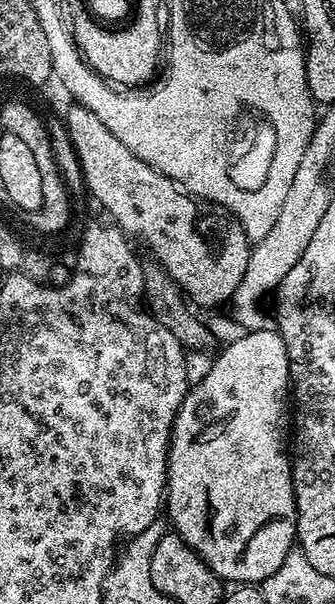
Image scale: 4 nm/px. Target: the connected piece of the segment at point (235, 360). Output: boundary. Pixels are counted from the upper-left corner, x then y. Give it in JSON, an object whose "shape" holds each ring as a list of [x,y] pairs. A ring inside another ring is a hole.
{"shape":[[[275,330],[244,332],[224,349],[215,353],[209,373],[189,387],[188,397],[182,402],[176,420],[172,423],[172,439],[168,441],[168,482],[166,485],[166,516],[172,519],[171,527],[180,538],[197,552],[206,566],[222,582],[232,586],[259,586],[270,574],[282,566],[288,552],[293,551],[296,538],[296,499],[292,489],[292,460],[284,449],[284,419],[290,416],[290,381],[288,355],[280,333]]]}

